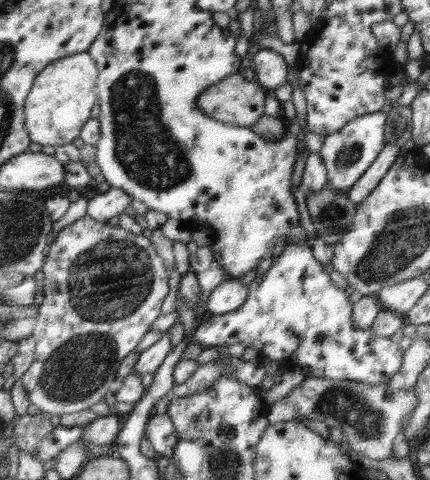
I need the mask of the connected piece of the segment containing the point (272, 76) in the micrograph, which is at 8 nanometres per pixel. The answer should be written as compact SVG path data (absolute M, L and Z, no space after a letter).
M261 47L254 56L255 80L274 91L286 83L288 67L284 57L271 49Z

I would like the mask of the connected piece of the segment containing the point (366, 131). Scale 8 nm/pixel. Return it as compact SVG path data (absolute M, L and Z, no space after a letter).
M378 111L374 114L365 114L353 118L337 133L325 136L324 143L319 151L327 170L328 186L336 192L346 193L373 164L385 148L384 126L386 126L386 112Z

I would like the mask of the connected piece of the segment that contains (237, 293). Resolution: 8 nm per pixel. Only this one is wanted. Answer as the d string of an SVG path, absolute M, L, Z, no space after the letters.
M232 278L212 293L208 307L214 315L233 313L246 304L248 296L246 283L241 278Z

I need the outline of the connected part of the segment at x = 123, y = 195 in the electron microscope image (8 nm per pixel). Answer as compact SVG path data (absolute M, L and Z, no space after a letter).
M111 187L105 193L96 195L89 201L88 214L96 220L108 222L122 212L132 212L134 198L120 187Z

